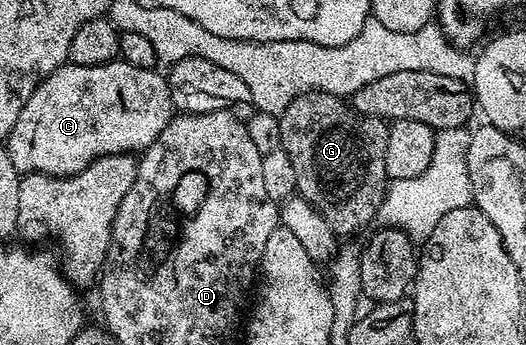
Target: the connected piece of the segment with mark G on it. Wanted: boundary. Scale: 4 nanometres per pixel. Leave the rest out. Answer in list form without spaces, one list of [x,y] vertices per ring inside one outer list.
[[[303,92],[297,96],[288,107],[280,114],[282,122],[282,146],[281,151],[286,152],[286,156],[290,159],[290,168],[294,171],[294,180],[298,183],[296,188],[297,195],[305,197],[308,203],[318,211],[328,222],[328,226],[339,237],[346,236],[349,232],[354,232],[357,228],[365,226],[369,220],[375,219],[378,203],[382,201],[384,189],[387,187],[386,171],[384,170],[384,150],[388,146],[388,124],[387,121],[376,118],[375,116],[360,116],[354,111],[353,107],[343,97],[333,96],[330,92]]]

